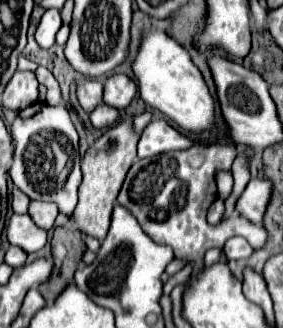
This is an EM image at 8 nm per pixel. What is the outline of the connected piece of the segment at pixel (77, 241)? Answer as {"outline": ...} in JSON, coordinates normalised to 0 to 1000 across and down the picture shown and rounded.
{"outline":[[[208,689],[187,707],[180,756],[187,756],[194,829],[187,829],[173,860],[138,872],[138,890],[152,896],[166,927],[187,927],[208,909],[208,896],[223,890],[223,878],[237,878],[258,860],[258,835],[265,835],[265,823],[279,817],[279,805],[293,793],[307,744],[251,695]]]}

